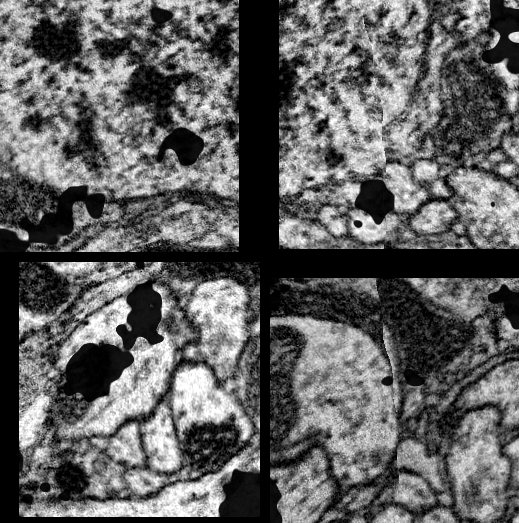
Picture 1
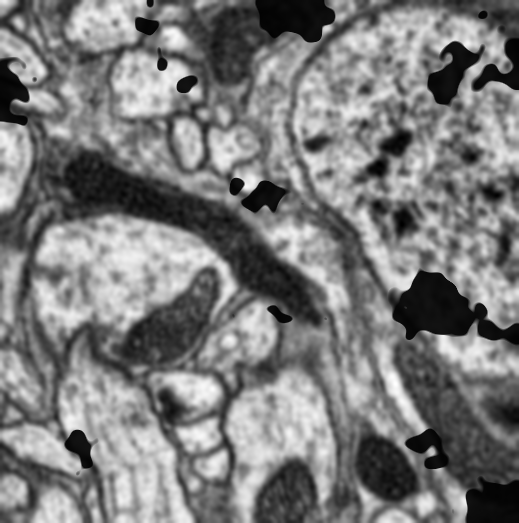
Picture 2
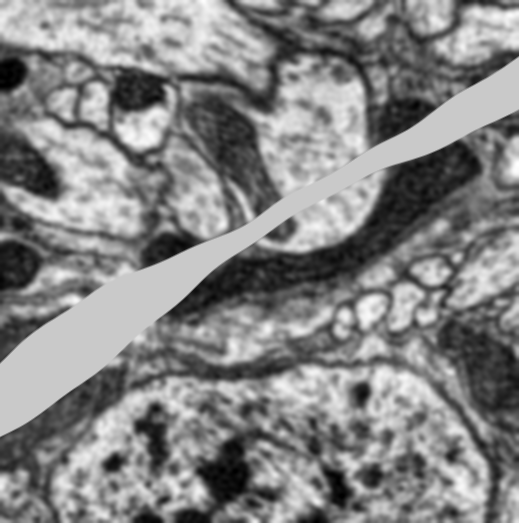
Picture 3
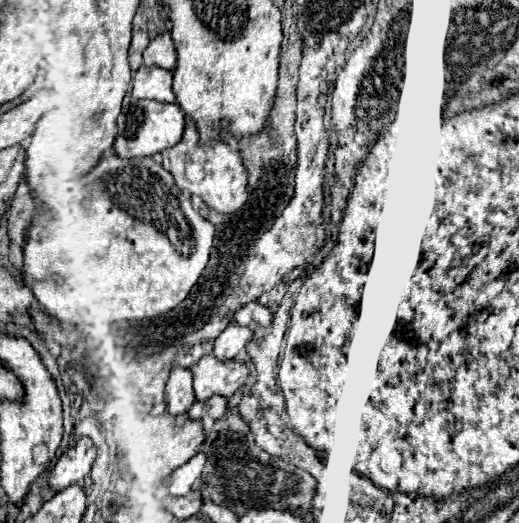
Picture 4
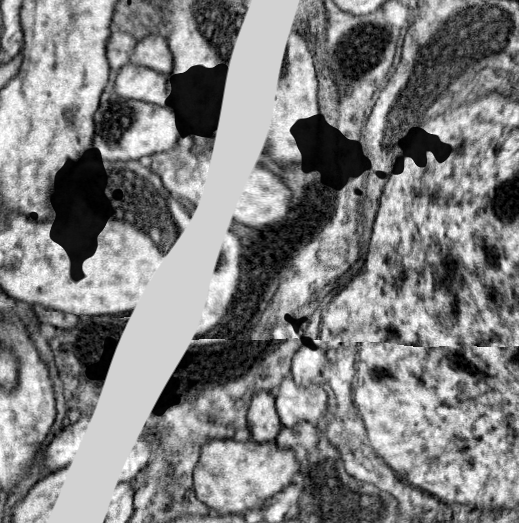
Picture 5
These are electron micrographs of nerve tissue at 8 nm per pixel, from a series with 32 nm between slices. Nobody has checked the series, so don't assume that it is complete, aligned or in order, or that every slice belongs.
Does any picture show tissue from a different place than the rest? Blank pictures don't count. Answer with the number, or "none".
none

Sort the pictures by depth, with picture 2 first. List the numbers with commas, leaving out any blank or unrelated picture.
2, 4, 5, 1, 3

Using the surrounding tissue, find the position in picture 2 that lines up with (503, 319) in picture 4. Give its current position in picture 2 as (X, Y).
(492, 145)

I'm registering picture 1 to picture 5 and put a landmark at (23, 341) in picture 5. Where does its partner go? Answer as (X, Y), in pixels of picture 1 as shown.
(447, 418)

